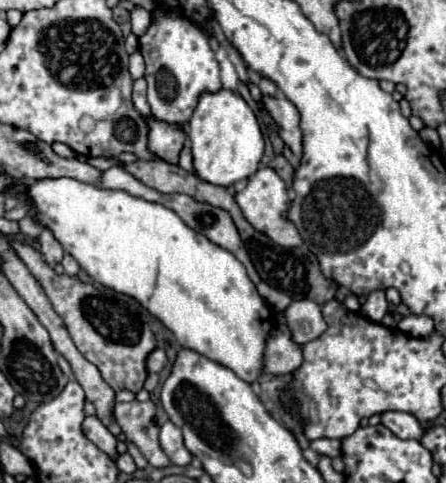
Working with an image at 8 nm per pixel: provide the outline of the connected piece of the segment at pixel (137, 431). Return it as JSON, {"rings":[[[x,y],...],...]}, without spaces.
{"rings":[[[152,401],[116,403],[114,419],[122,427],[126,439],[142,451],[152,467],[170,465],[158,443],[160,425],[156,423],[156,405]]]}

